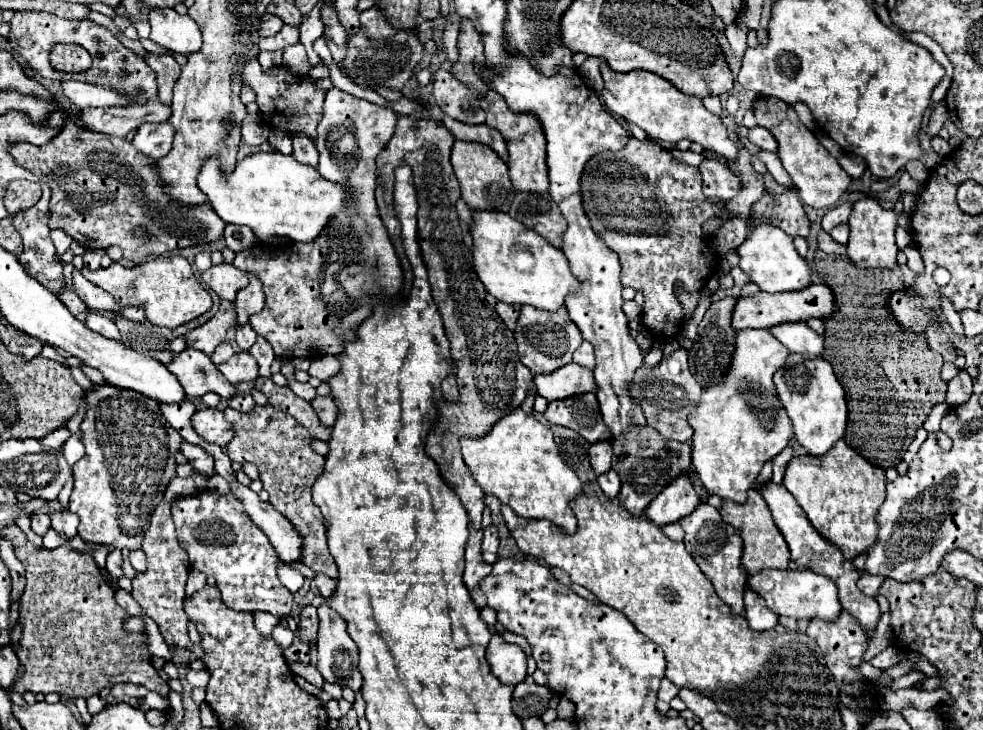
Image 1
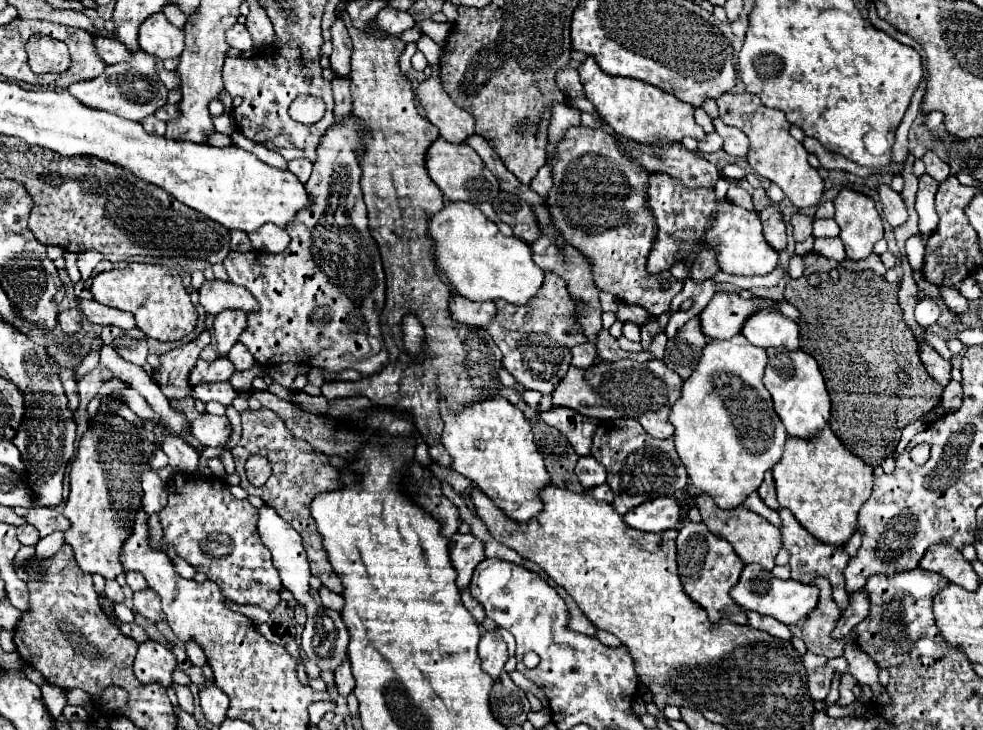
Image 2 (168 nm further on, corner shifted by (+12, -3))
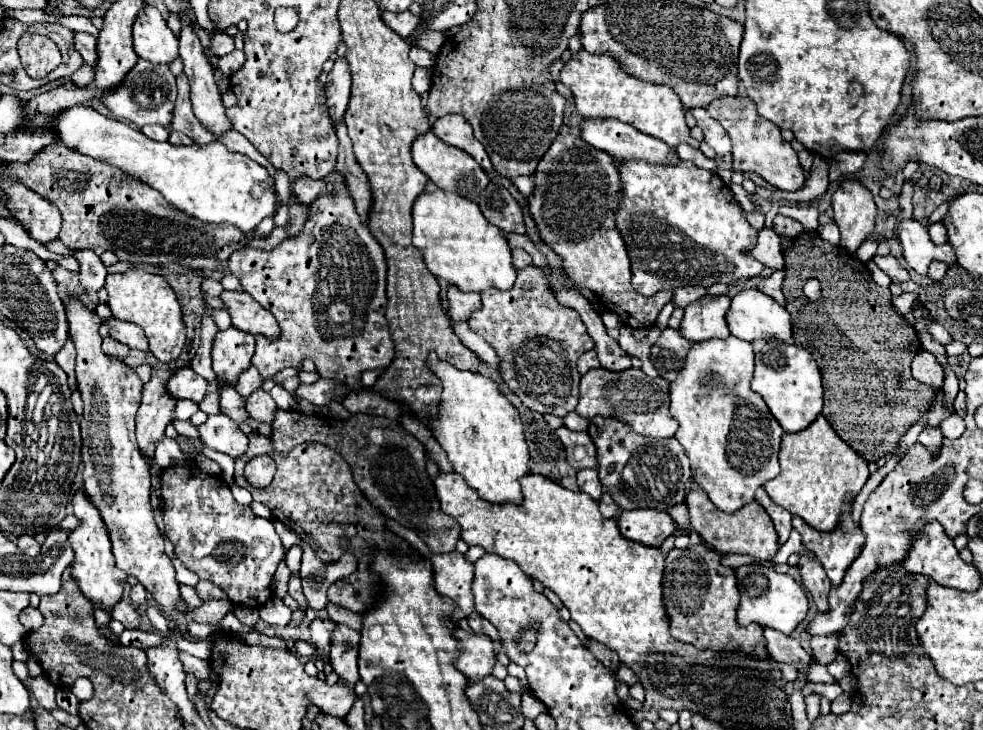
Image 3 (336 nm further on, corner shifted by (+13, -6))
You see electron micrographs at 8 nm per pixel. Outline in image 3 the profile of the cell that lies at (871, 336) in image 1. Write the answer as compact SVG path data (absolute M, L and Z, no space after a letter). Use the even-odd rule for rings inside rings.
M815 230L799 234L791 246L783 252L785 254L785 280L783 280L783 294L785 294L785 308L791 314L793 322L793 344L803 346L815 362L819 364L825 388L825 406L823 416L833 426L833 430L865 460L875 462L885 454L893 454L897 448L899 438L903 436L903 428L913 424L933 400L935 392L913 380L911 376L911 360L919 352L917 332L897 310L891 306L891 292L889 288L877 286L863 262L859 262L853 254L843 252L843 248L829 244L823 240ZM815 278L821 282L821 298L809 302L803 294L803 284Z

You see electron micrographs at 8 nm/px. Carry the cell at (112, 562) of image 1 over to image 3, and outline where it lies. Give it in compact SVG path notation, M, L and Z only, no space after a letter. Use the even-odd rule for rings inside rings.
M121 600L119 604L115 604L111 616L113 616L115 620L119 620L125 628L139 628L139 626L141 626L141 616L139 616L137 608L135 608L131 602Z

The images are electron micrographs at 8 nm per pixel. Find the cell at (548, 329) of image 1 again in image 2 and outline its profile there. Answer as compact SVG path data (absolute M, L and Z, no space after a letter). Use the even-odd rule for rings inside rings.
M544 270L544 275L544 283L538 294L526 305L516 307L506 301L496 301L498 313L486 329L504 355L502 363L506 371L526 389L536 389L542 395L550 395L570 367L570 349L584 343L586 337L574 319L574 303L564 279L548 270Z

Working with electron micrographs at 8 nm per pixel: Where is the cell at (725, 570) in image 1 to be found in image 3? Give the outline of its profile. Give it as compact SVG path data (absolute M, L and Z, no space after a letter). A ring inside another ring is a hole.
M703 542L691 544L683 550L673 548L667 554L667 564L663 570L663 604L667 608L671 636L675 640L693 644L699 650L741 652L749 658L769 658L763 628L757 624L739 626L735 620L739 608L735 572L721 566L721 554L707 550Z

